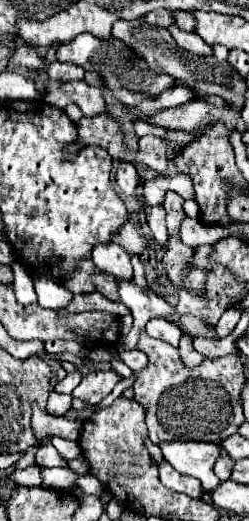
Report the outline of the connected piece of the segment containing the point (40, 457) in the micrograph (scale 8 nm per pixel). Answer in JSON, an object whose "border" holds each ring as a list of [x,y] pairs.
{"border":[[[42,444],[38,448],[38,452],[36,452],[36,464],[44,466],[44,468],[54,468],[54,466],[64,466],[66,468],[64,458],[58,454],[58,450],[52,444]]]}

